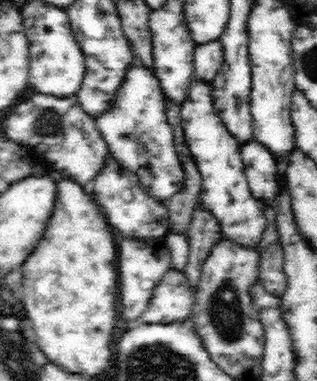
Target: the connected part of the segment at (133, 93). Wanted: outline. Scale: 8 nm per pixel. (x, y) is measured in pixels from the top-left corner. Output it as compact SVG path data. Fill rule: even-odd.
M135 56L135 65L131 65L131 73L127 73L127 81L123 83L123 89L115 93L115 105L103 117L93 117L94 124L97 125L98 132L106 141L108 155L118 161L122 169L134 172L139 177L138 181L145 187L155 201L161 205L168 205L169 199L185 189L185 172L183 171L177 150L175 149L175 136L173 128L167 122L166 100L162 92L159 80L156 78L151 68L140 63L139 58Z

